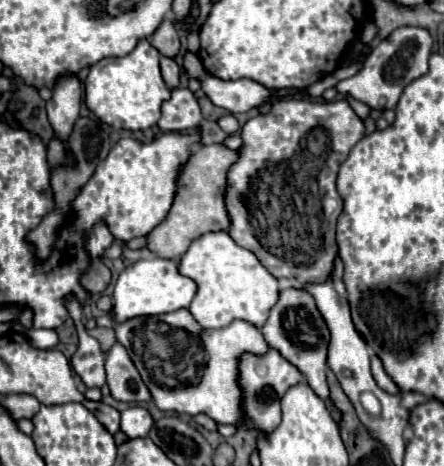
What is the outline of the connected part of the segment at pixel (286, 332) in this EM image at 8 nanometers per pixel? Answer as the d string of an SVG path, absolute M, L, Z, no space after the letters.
M282 289L278 303L270 311L268 321L262 325L260 331L272 349L278 349L284 359L288 359L292 365L300 369L308 385L314 389L318 397L326 401L328 409L332 411L332 417L338 421L340 413L328 403L328 385L326 385L326 351L330 343L330 331L326 329L322 313L318 313L318 307L314 305L314 297L310 297L310 293L306 293L304 289Z

